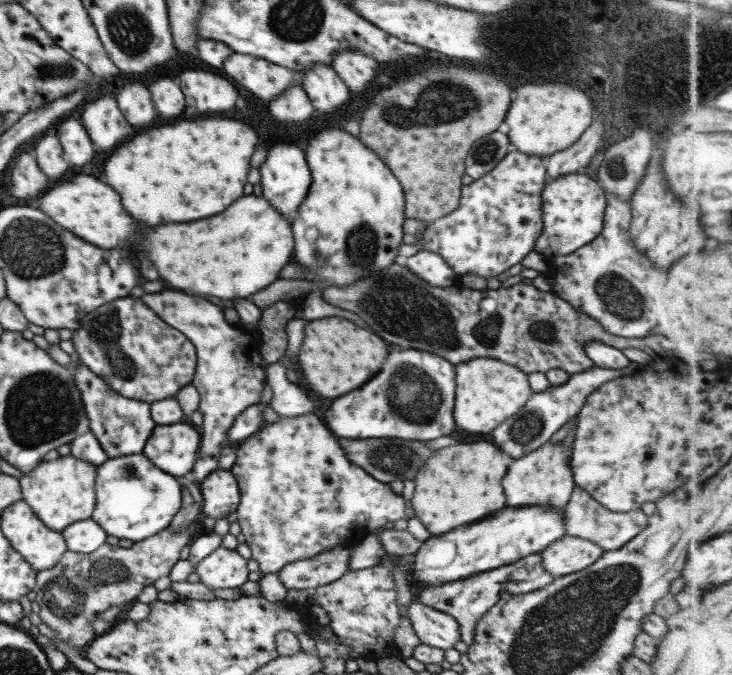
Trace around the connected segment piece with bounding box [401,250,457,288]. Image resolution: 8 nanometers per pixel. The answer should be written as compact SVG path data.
M420 250L401 262L427 284L443 288L456 283L457 274L437 253Z

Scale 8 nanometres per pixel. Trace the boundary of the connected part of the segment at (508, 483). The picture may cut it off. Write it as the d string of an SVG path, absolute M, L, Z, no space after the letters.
M561 441L553 444L545 442L525 456L515 458L507 468L507 474L503 476L501 486L505 492L507 504L511 508L549 506L549 508L562 510L566 507L573 486L575 486L564 444Z

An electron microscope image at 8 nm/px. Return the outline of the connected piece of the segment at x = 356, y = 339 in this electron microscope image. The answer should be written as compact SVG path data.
M321 318L313 320L305 326L305 338L299 346L297 354L297 364L299 370L305 378L305 382L321 396L325 398L337 398L353 388L359 388L365 384L373 374L379 372L385 356L387 356L387 346L383 340L379 340L375 334L357 328L349 320L339 320L337 318Z

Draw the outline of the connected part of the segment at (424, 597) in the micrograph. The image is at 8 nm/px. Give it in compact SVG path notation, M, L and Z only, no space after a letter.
M539 553L526 555L497 570L489 569L482 573L472 574L467 578L444 582L437 586L428 586L419 593L417 600L421 604L429 605L429 608L435 608L435 610L451 616L457 622L460 640L469 646L473 644L474 628L479 618L492 608L501 593L523 594L539 590L554 582L555 577L543 570L541 559Z

